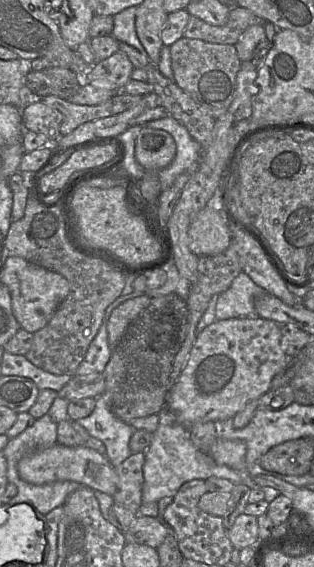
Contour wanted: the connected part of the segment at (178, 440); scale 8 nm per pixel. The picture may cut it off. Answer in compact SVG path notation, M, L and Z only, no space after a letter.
M164 406L158 413L159 425L153 433L152 441L145 450L143 466L144 483L142 488L142 503L158 502L164 497L174 497L179 488L193 479L206 480L218 477L231 481L234 485L244 484L250 489L259 488L252 481L249 472L235 471L228 466L217 464L208 454L195 447L188 429L175 422L175 416Z

